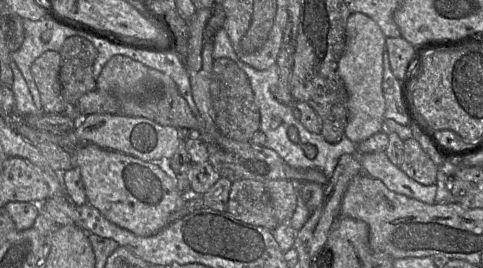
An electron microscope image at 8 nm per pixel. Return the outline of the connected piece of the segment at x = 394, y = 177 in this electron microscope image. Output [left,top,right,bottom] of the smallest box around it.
[358,153,439,205]

